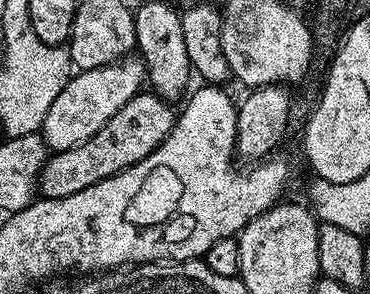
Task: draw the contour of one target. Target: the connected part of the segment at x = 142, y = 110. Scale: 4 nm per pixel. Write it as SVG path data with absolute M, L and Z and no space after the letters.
M141 91L139 95L130 98L88 141L76 148L49 155L44 167L40 169L39 195L57 200L78 190L86 190L86 186L94 186L99 180L119 176L128 170L124 168L139 160L140 163L147 161L152 151L171 134L174 123L174 112L168 109L171 107L159 95L147 91Z

